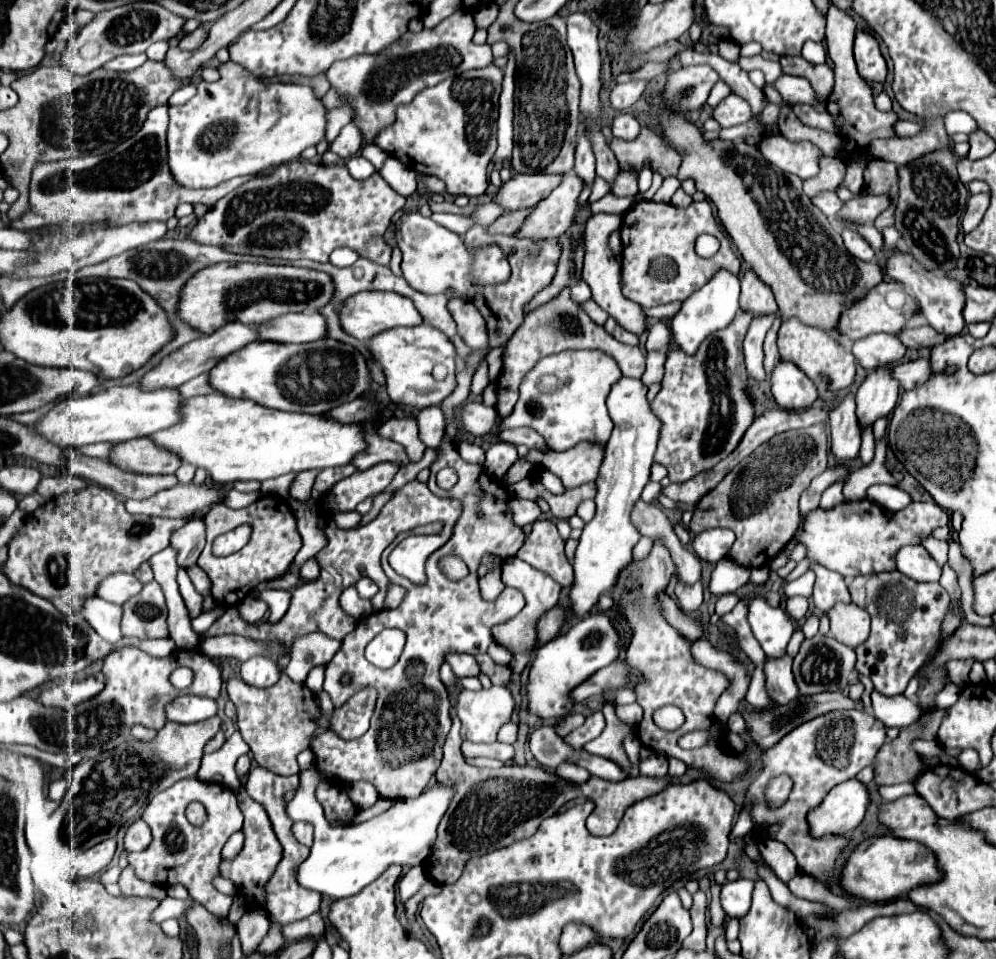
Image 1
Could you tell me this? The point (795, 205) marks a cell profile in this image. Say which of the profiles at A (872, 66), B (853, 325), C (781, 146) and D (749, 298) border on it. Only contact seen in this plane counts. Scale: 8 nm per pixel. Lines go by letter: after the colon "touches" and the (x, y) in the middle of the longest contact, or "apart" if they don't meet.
A: apart
B: touches (854, 302)
C: touches (776, 165)
D: touches (766, 284)

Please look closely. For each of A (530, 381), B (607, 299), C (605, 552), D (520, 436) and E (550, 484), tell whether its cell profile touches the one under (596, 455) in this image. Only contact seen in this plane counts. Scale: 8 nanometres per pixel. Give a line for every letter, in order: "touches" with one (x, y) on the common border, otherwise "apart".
A: touches (574, 446)
B: apart
C: touches (600, 463)
D: touches (538, 450)
E: touches (553, 474)

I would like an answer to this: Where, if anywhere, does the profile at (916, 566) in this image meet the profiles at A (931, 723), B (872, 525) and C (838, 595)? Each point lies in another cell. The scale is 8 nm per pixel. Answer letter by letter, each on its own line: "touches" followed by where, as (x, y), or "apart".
A: apart
B: touches (898, 549)
C: apart

